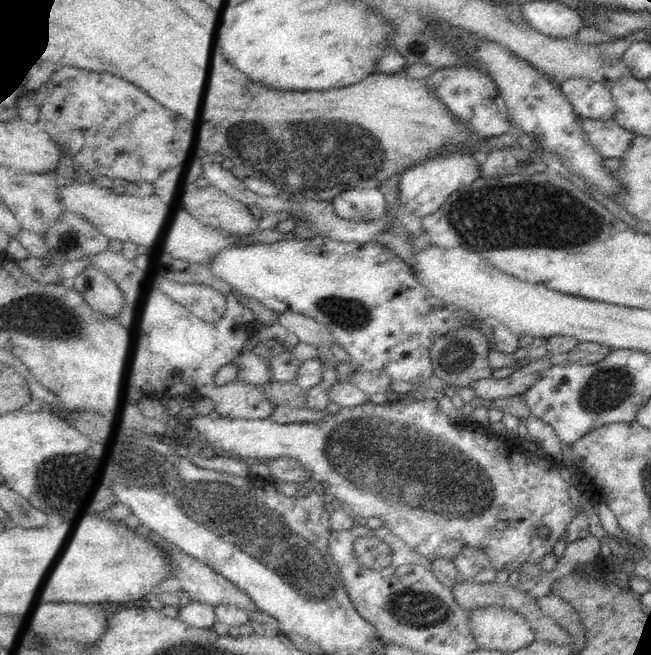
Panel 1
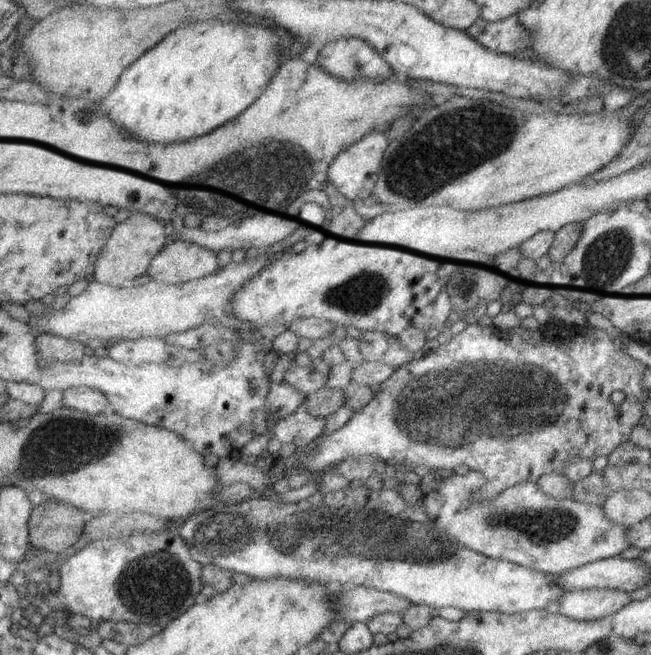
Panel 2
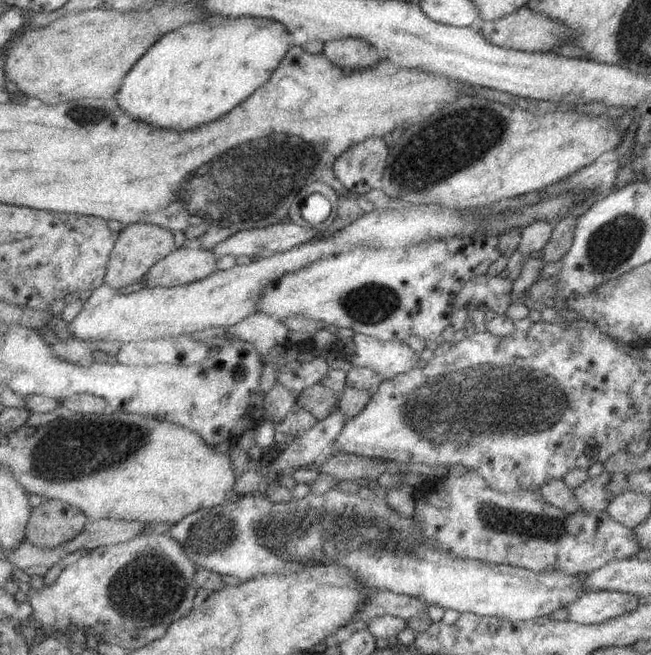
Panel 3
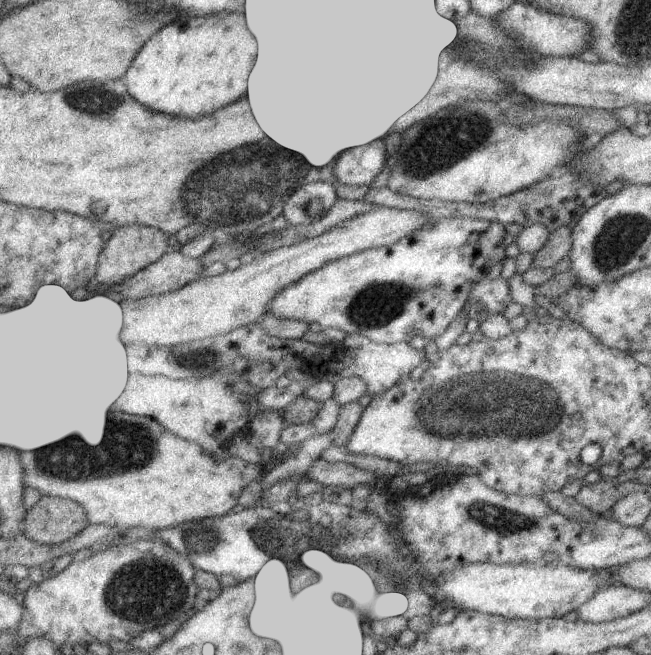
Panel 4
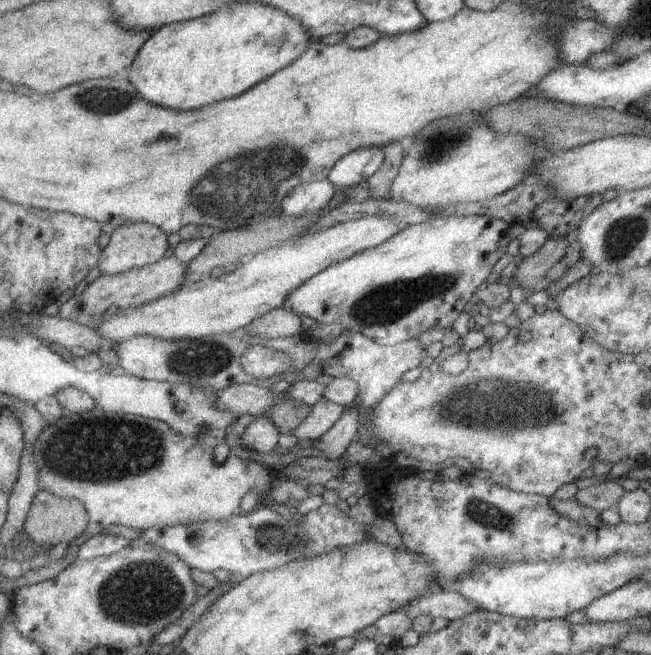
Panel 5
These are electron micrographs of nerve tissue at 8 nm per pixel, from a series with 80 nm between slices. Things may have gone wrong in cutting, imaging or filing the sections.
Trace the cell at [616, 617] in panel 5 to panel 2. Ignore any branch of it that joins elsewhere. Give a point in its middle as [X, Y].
[582, 605]

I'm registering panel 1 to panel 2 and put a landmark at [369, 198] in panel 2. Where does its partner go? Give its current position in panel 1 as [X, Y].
[426, 223]

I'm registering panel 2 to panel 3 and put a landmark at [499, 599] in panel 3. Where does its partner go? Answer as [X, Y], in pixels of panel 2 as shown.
[500, 594]

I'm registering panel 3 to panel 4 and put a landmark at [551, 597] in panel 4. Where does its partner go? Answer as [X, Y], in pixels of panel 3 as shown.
[550, 597]

